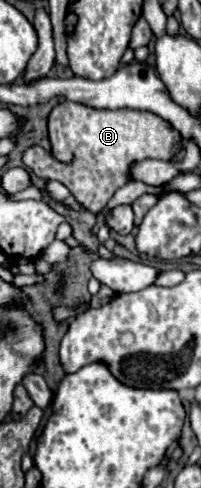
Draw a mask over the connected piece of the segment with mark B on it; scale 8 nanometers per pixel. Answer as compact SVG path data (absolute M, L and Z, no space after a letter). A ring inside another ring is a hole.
M72 101L58 103L48 117L50 141L62 139L62 135L66 135L66 143L74 155L74 161L70 165L50 159L48 151L40 149L38 145L26 149L24 165L42 179L56 179L64 183L72 191L76 201L92 213L100 213L112 199L116 189L130 181L126 171L130 169L132 163L142 159L170 161L174 153L178 153L182 147L180 133L168 121L150 111L138 109L96 111L92 107L84 107Z

